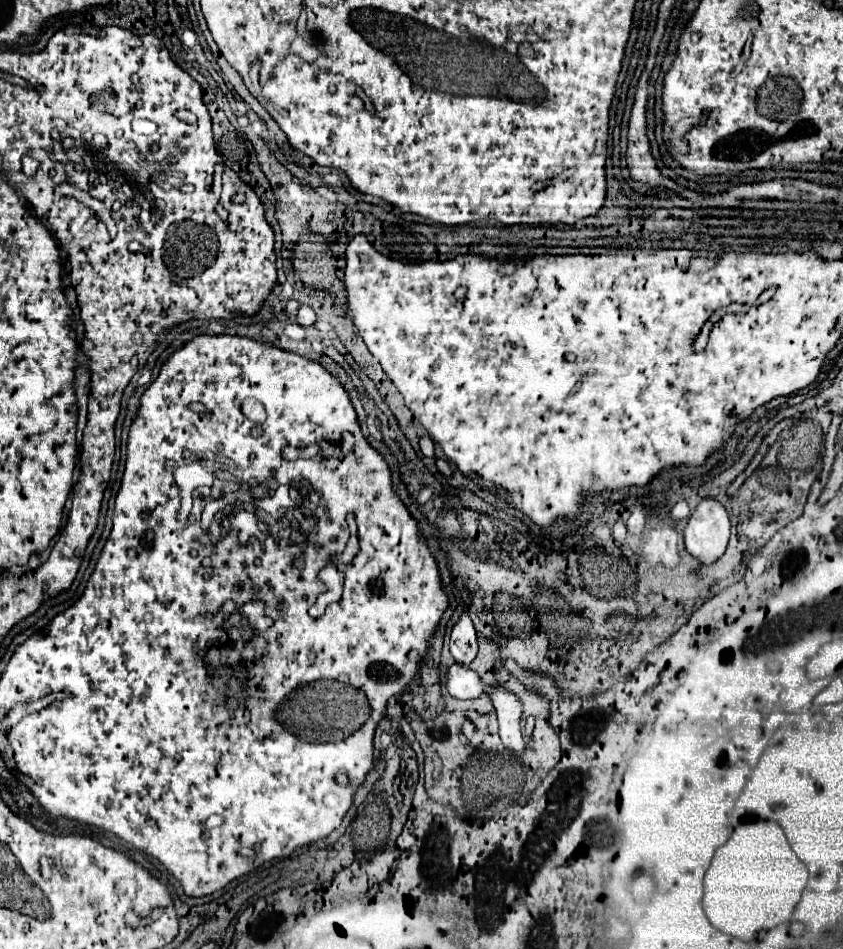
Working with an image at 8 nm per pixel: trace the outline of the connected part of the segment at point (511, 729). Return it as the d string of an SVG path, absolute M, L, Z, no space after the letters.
M510 690L496 692L496 716L500 724L500 738L504 746L516 754L522 754L524 742L518 742L520 734L520 716L522 716L522 702Z

